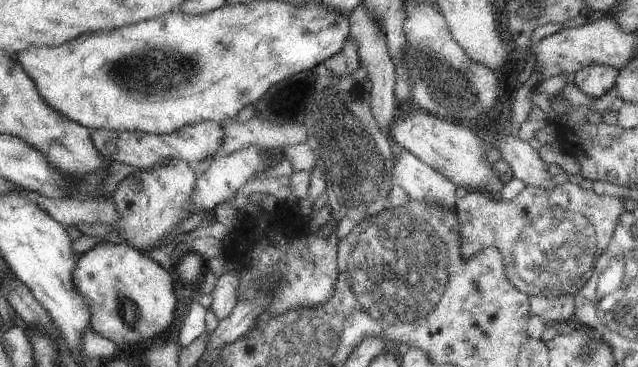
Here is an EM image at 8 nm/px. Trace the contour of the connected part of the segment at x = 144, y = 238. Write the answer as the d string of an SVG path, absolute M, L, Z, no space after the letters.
M165 160L163 164L151 166L127 175L115 187L111 200L115 204L117 220L111 224L118 236L125 240L125 244L138 250L151 250L159 245L161 240L169 236L169 232L183 222L189 215L189 200L195 190L195 174L181 160Z

